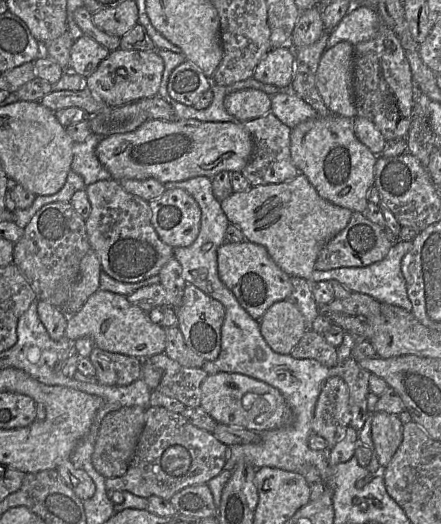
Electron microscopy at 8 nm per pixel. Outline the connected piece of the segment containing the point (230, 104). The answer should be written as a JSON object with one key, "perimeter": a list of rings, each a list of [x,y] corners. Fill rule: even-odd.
{"perimeter":[[[244,89],[224,98],[226,111],[239,122],[261,117],[271,111],[271,97],[263,91]]]}

